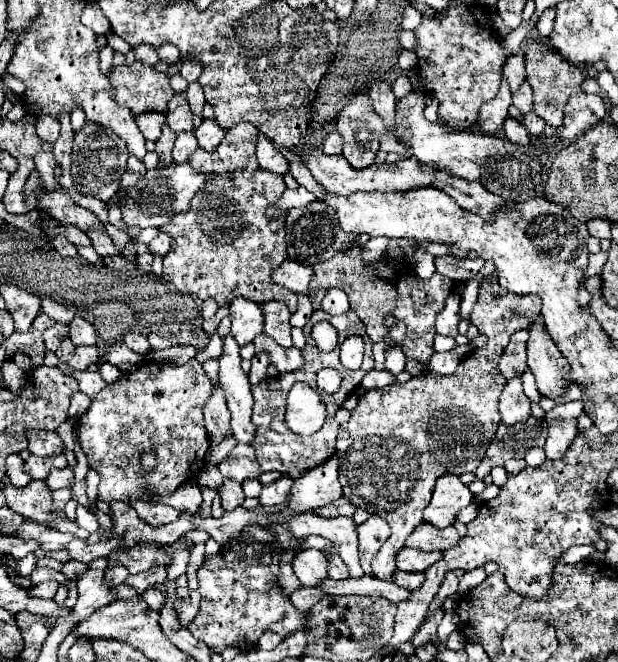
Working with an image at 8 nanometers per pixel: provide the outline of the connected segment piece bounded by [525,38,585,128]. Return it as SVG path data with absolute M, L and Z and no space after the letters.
M535 38L527 44L527 48L525 48L525 66L527 66L527 82L531 84L533 98L535 98L535 108L533 110L545 122L559 128L561 120L565 116L563 112L565 112L565 104L567 104L569 96L575 94L575 92L583 92L583 82L585 82L583 70L569 64L557 52L553 52L553 48L545 42L545 38Z

